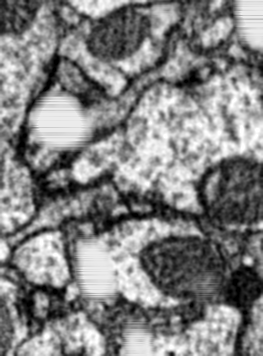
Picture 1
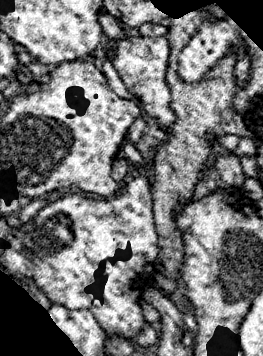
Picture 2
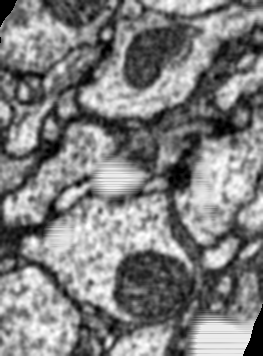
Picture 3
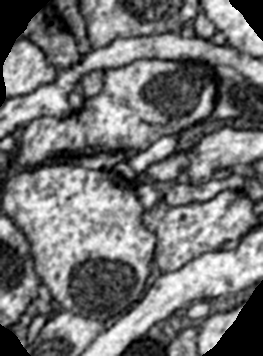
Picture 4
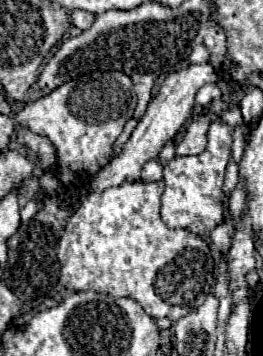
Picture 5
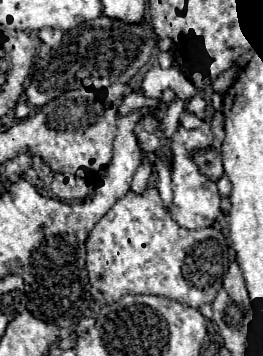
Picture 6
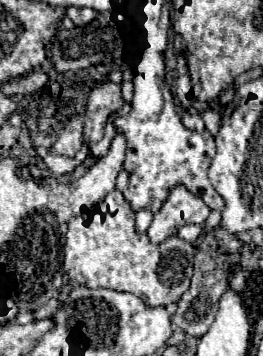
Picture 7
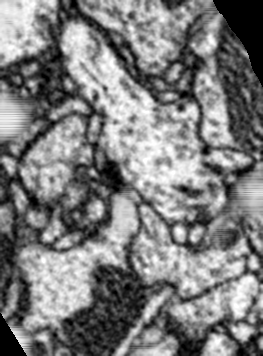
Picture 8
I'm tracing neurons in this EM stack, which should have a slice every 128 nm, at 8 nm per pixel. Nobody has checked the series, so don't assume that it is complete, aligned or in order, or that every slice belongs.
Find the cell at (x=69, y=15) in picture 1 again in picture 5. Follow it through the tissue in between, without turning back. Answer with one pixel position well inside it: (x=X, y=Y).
(x=83, y=20)

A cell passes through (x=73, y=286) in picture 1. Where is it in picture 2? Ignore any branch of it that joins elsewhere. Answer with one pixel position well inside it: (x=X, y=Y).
(x=113, y=81)

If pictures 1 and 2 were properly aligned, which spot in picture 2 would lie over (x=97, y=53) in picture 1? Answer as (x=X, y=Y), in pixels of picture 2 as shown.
(x=243, y=244)

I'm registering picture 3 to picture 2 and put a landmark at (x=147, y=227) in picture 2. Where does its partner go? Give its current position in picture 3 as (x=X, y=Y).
(x=169, y=142)

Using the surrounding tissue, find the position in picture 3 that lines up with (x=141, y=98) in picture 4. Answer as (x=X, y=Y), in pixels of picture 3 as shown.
(x=107, y=102)

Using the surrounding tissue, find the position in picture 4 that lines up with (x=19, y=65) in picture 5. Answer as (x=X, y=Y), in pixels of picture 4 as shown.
(x=128, y=19)

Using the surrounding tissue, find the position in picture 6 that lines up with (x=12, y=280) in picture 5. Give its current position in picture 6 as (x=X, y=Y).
(x=38, y=305)

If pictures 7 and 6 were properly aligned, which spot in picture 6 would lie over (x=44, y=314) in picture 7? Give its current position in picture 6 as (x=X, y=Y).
(x=86, y=338)

